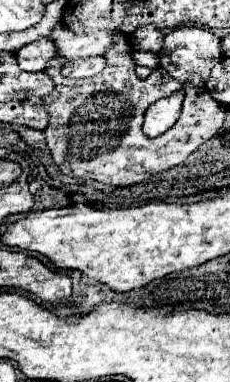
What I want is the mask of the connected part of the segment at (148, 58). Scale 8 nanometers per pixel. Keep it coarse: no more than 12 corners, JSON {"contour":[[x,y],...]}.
{"contour":[[133,51],[137,65],[155,69],[159,57],[149,51]]}

